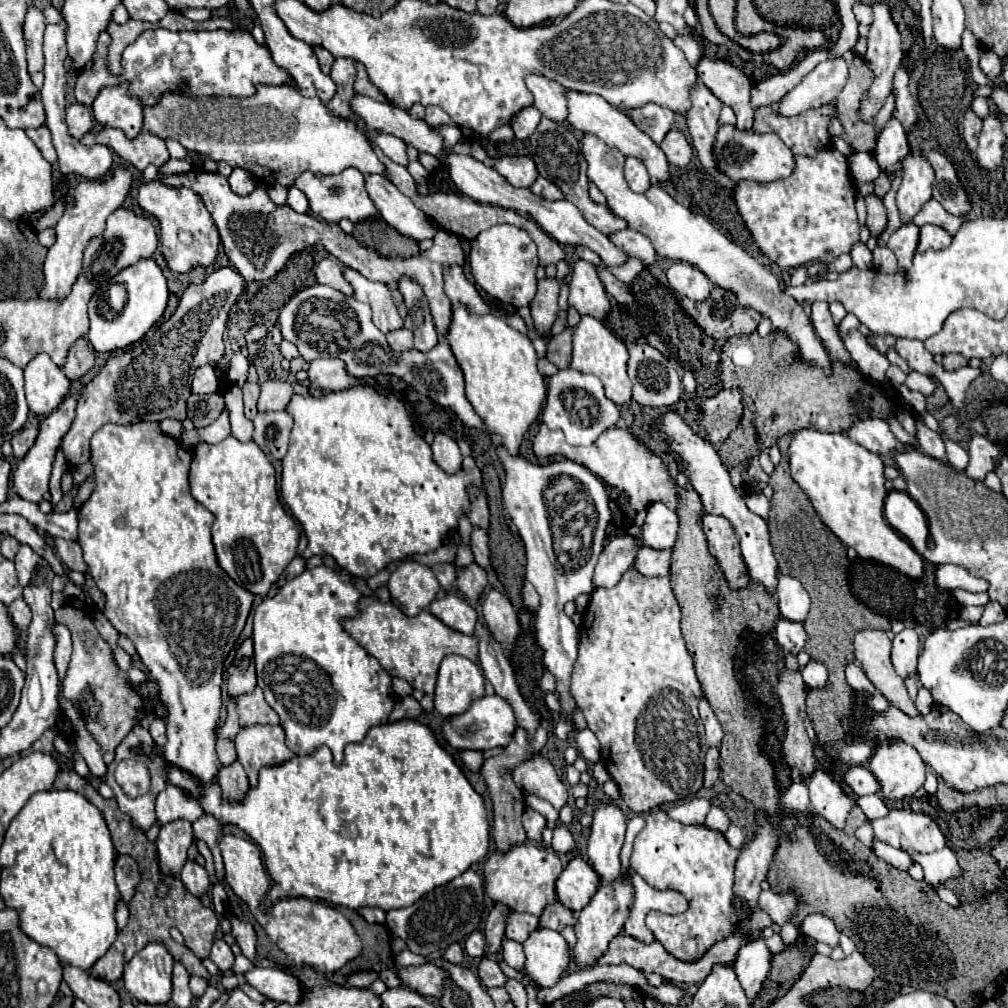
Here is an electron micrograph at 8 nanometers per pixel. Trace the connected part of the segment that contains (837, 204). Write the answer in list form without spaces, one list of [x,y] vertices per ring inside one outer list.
[[[836,148],[818,150],[816,156],[794,156],[796,168],[788,178],[756,184],[740,182],[734,200],[742,220],[762,254],[782,270],[800,268],[816,260],[830,264],[860,240],[856,218],[856,186],[846,156]]]

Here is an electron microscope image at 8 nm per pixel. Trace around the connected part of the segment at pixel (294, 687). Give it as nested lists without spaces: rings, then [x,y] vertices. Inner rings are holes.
[[[318,566],[288,580],[274,598],[264,598],[254,610],[252,640],[258,686],[264,690],[266,702],[280,716],[280,724],[286,732],[286,746],[296,756],[310,756],[310,752],[316,752],[320,746],[328,746],[334,762],[340,764],[346,744],[362,742],[372,726],[388,722],[396,698],[392,694],[392,678],[340,624],[340,618],[358,612],[360,598],[362,594],[352,586],[346,570]]]

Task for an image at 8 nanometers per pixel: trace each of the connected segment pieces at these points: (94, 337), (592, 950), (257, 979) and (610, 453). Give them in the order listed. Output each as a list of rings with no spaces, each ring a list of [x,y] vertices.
[[[140,260],[138,264],[122,270],[118,276],[110,280],[110,284],[124,284],[128,292],[128,302],[124,310],[114,316],[112,320],[104,318],[98,314],[98,298],[100,292],[96,292],[88,304],[88,314],[90,314],[90,330],[88,330],[88,340],[90,346],[96,352],[114,352],[114,350],[124,350],[126,346],[138,342],[164,314],[166,302],[168,302],[168,286],[162,270],[154,260]]]
[[[630,876],[626,880],[618,878],[616,884],[602,884],[596,890],[596,894],[588,902],[588,906],[584,906],[584,910],[580,912],[580,918],[574,926],[576,944],[568,948],[568,956],[570,956],[572,964],[576,964],[578,968],[586,968],[586,966],[594,966],[604,956],[610,940],[622,932],[622,926],[624,926],[630,906],[632,906],[632,900],[634,900],[634,896],[632,896]]]
[[[254,966],[246,974],[246,980],[260,994],[268,996],[274,1002],[298,1004],[302,1000],[302,984],[298,984],[298,978],[294,974],[280,972],[280,970],[274,970],[274,968]]]
[[[540,424],[538,434],[534,436],[532,442],[532,450],[538,458],[548,458],[548,456],[564,456],[572,462],[582,464],[584,468],[588,468],[594,476],[598,476],[604,484],[618,488],[620,492],[624,492],[628,496],[630,508],[634,512],[640,512],[642,508],[650,506],[652,502],[664,502],[670,510],[676,510],[678,506],[678,498],[676,498],[676,484],[668,474],[668,468],[664,466],[664,462],[652,454],[650,450],[646,450],[644,444],[640,444],[628,430],[624,428],[608,428],[606,432],[602,432],[602,436],[586,446],[570,446],[562,432],[558,430],[550,430],[546,424]]]

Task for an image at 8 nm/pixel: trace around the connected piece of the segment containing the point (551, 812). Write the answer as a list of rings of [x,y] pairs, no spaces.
[[[526,792],[526,804],[532,808],[532,810],[536,810],[536,812],[540,812],[544,818],[546,818],[547,826],[554,829],[556,827],[556,810],[544,800],[544,798],[540,798],[540,796],[536,796],[536,794],[528,794]]]

